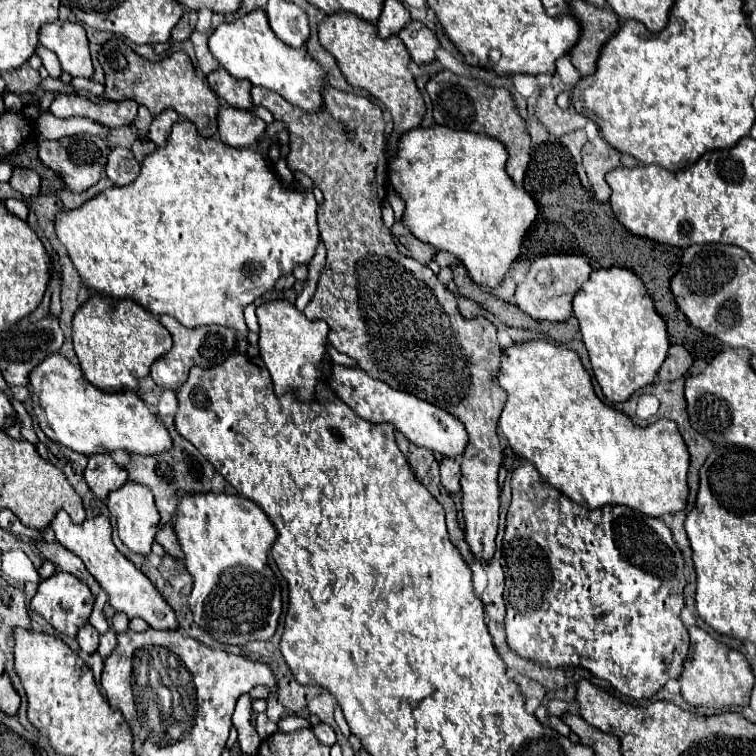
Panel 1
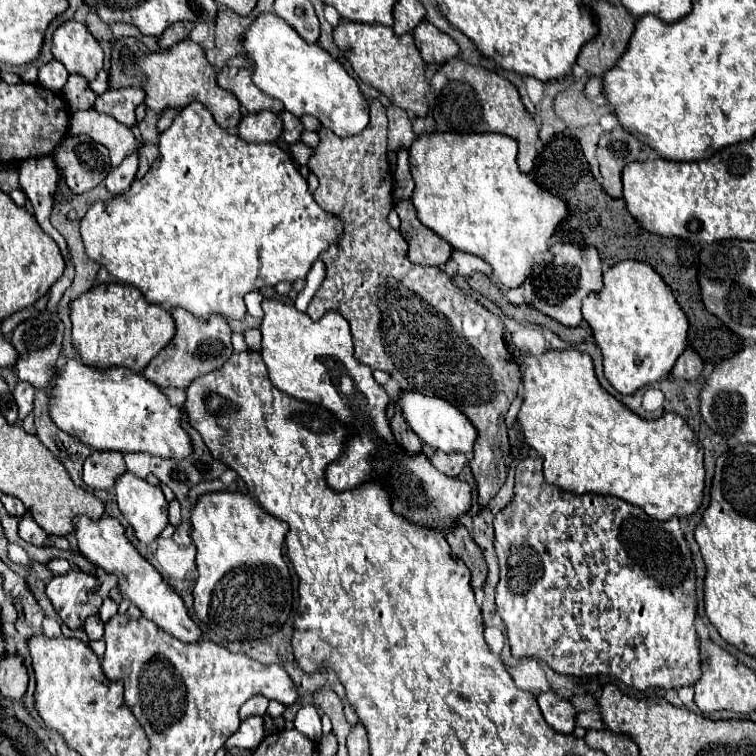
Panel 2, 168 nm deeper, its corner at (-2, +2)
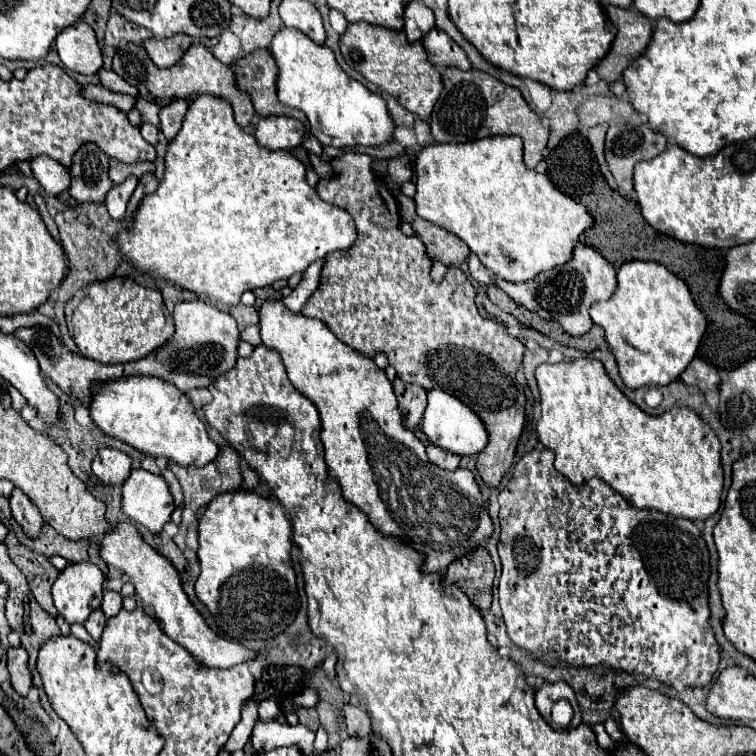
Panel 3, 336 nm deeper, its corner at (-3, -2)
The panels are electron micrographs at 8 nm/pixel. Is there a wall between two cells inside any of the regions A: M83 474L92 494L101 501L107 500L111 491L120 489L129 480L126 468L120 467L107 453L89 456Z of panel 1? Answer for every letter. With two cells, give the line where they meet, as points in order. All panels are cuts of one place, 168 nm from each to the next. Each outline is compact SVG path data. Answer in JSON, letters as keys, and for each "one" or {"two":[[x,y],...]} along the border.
{"A":"one"}

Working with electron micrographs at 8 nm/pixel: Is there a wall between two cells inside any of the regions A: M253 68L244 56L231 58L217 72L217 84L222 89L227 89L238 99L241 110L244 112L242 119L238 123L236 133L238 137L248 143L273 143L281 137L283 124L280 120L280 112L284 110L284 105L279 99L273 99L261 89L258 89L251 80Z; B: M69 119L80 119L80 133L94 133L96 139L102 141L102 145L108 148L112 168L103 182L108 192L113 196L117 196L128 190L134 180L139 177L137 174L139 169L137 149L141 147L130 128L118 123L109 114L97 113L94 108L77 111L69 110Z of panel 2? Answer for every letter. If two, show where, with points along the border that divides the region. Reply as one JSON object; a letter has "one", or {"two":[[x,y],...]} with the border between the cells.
{"A":{"two":[[244,113],[246,111],[251,113],[271,110],[278,114]]},"B":{"two":[[136,154],[134,152],[127,154],[118,164],[112,167]]}}

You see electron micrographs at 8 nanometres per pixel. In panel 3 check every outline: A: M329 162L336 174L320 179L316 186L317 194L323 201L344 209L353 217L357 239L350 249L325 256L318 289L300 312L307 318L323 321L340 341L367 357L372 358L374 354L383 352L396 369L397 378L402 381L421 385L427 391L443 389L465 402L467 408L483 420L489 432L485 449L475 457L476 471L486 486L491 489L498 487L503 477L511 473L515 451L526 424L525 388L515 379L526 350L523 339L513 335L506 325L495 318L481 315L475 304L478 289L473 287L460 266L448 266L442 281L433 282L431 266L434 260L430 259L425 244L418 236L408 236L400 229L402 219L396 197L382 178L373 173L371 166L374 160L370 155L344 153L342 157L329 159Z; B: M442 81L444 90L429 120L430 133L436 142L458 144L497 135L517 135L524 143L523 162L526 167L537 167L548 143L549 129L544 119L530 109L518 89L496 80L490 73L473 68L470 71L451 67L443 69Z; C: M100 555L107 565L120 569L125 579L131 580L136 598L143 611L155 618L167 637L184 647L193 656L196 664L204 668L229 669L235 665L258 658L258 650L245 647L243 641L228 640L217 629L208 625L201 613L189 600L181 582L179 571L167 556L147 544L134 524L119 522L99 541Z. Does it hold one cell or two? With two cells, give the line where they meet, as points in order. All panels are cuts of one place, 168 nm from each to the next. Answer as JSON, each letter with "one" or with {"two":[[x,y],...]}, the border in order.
{"A":"one","B":"one","C":"one"}

